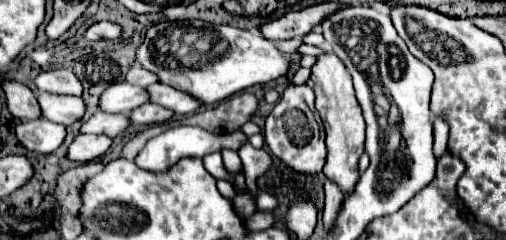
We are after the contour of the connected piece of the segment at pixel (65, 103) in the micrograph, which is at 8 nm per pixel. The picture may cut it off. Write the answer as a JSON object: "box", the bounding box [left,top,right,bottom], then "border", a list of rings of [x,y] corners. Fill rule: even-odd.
{"box":[39,93,85,125],"border":[[[41,93],[39,95],[39,107],[41,117],[49,119],[53,123],[71,125],[79,121],[85,113],[85,103],[81,97],[73,95],[53,95],[53,93]]]}

